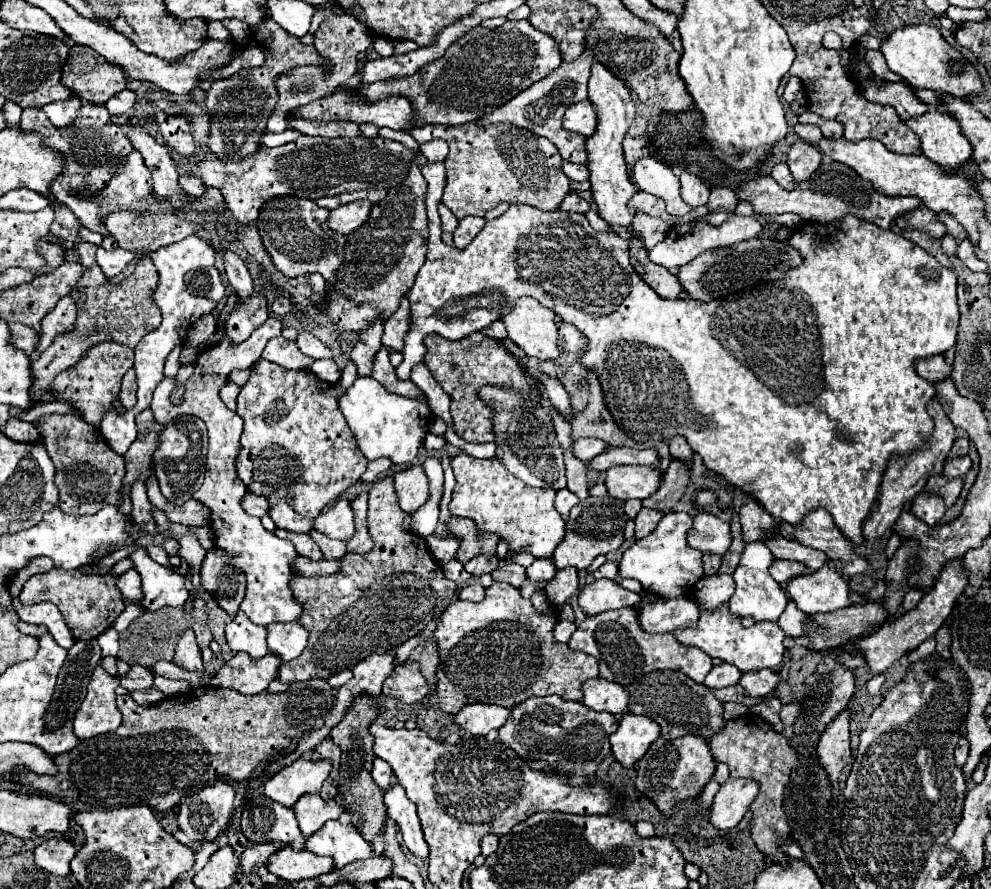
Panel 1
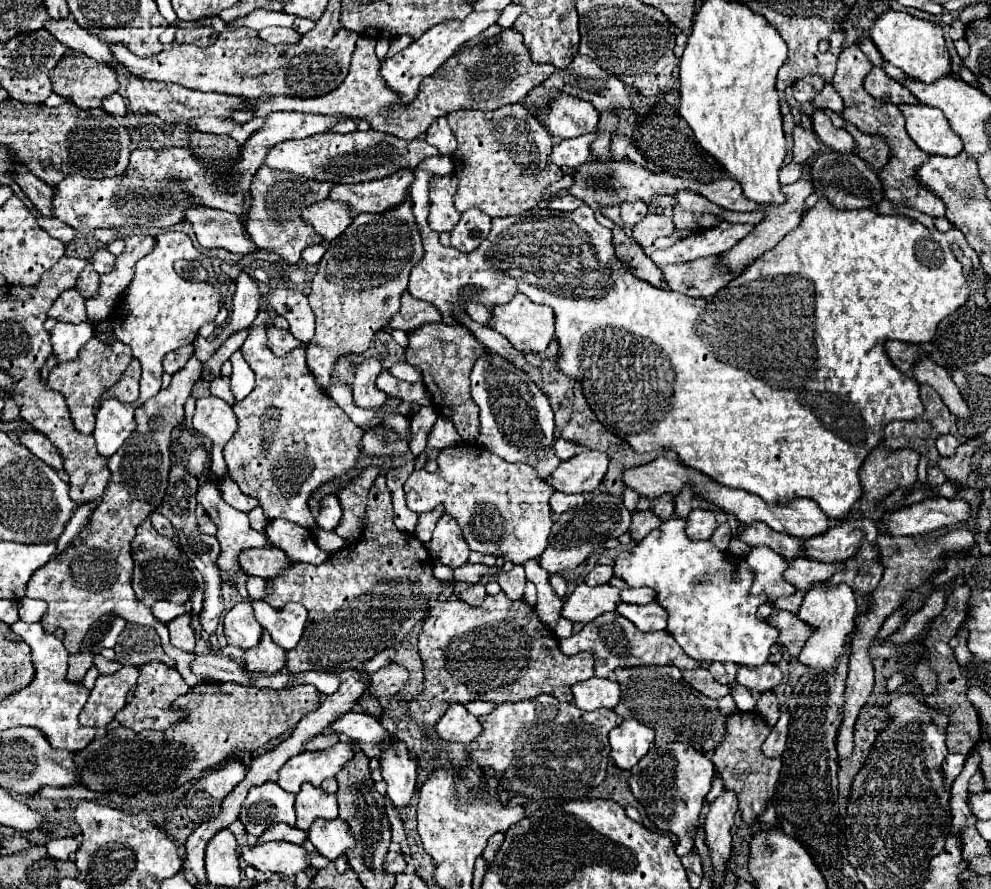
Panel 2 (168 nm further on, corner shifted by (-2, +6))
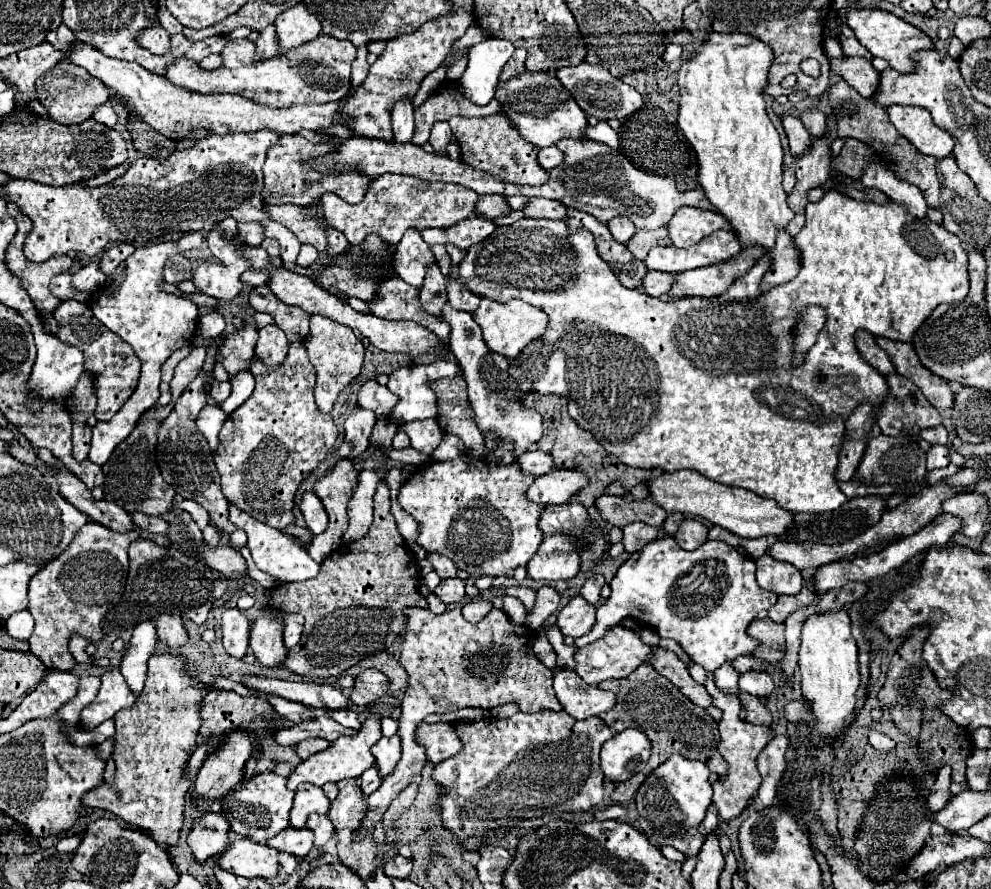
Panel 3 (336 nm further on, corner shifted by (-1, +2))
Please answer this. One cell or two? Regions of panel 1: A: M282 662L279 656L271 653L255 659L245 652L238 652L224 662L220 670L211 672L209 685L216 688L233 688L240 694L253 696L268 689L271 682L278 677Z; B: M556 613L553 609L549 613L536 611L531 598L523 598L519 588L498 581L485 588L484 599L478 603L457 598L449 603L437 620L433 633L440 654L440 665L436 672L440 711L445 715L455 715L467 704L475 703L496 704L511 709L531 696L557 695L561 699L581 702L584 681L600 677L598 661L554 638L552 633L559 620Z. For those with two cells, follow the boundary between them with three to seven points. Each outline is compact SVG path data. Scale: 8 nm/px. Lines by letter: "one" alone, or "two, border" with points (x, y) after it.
A: one
B: one

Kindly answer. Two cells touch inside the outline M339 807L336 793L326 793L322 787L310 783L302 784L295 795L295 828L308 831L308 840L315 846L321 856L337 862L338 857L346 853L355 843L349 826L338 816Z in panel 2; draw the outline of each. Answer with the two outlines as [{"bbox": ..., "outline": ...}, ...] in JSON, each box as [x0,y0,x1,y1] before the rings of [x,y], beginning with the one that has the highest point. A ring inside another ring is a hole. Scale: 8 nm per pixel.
[{"bbox":[295,784,339,831],"outline":[[[302,784],[295,795],[295,828],[307,831],[316,818],[334,820],[339,818],[336,793],[326,793],[322,787]]]},{"bbox":[308,818,355,862],"outline":[[[316,818],[308,831],[308,840],[321,856],[337,862],[338,857],[346,853],[355,843],[349,826],[341,818],[326,820]]]}]

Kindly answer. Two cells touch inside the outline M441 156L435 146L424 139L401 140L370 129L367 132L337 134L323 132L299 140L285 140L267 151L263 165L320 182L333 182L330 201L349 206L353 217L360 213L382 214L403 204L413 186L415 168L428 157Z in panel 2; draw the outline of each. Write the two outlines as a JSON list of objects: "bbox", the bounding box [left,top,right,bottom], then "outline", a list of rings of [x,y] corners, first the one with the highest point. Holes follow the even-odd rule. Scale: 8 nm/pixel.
[{"bbox":[263,129,441,185],"outline":[[[373,129],[347,134],[327,131],[308,138],[277,143],[267,151],[263,165],[311,180],[333,182],[334,185],[356,184],[385,178],[400,169],[415,169],[423,160],[436,156],[441,156],[439,150],[431,146],[426,139],[406,141]]]},{"bbox":[329,168,415,217],"outline":[[[407,168],[374,181],[336,184],[329,191],[329,198],[349,206],[353,217],[360,213],[382,214],[406,201],[414,178],[415,169]]]}]

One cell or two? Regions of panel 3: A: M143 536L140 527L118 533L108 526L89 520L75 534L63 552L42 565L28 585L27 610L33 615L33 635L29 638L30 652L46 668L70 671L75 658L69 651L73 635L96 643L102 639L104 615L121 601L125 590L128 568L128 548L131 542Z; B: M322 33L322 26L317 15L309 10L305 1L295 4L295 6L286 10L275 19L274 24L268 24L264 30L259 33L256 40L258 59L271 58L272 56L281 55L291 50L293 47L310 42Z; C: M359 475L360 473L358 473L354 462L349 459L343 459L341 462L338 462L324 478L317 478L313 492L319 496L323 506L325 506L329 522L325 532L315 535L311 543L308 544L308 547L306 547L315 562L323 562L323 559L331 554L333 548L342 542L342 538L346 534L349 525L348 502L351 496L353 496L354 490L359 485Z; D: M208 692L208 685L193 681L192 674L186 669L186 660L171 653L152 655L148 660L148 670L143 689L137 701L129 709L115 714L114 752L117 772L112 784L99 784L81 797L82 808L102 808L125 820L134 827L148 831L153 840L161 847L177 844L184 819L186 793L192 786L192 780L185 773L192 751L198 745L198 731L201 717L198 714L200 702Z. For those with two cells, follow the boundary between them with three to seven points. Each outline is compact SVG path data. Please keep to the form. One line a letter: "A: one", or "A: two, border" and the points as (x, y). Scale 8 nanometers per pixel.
A: one
B: two, border (274, 24), (279, 46), (278, 54)
C: one
D: one

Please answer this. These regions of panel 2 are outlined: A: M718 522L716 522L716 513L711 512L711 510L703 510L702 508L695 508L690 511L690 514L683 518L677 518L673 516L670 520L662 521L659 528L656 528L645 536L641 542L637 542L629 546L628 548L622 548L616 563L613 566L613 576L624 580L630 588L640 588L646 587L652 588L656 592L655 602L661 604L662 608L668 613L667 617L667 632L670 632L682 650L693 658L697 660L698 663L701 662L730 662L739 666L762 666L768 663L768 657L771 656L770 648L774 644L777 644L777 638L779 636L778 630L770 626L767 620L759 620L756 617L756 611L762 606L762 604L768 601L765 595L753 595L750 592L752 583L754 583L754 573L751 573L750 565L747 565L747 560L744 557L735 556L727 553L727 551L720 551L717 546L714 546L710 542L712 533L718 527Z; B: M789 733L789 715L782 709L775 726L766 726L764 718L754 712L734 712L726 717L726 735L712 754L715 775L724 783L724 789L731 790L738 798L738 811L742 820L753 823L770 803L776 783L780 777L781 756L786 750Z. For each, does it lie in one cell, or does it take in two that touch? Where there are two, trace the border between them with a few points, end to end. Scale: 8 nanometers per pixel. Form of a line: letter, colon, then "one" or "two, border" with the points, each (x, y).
A: two, border (685, 519), (684, 532), (690, 539), (706, 540), (709, 542)
B: two, border (771, 727), (760, 749), (768, 757), (780, 757)

